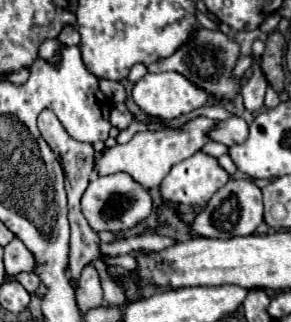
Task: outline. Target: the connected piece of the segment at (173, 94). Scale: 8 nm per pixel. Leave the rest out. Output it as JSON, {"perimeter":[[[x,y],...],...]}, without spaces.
{"perimeter":[[[146,73],[132,89],[136,105],[148,115],[174,119],[208,101],[208,93],[180,73]]]}

